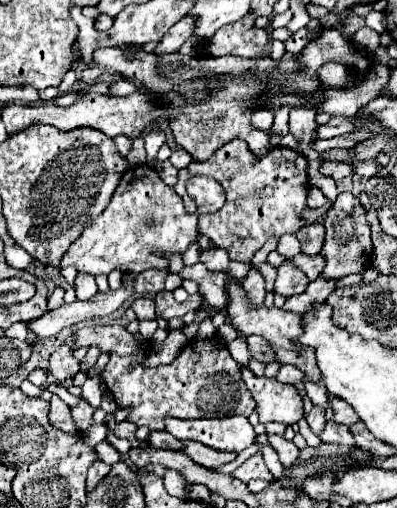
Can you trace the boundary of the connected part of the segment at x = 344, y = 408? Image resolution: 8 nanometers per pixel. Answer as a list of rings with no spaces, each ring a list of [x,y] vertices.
[[[328,395],[328,403],[334,411],[334,421],[336,423],[342,423],[342,425],[348,425],[348,427],[352,427],[354,423],[360,423],[358,413],[344,399],[334,399],[334,397]]]

